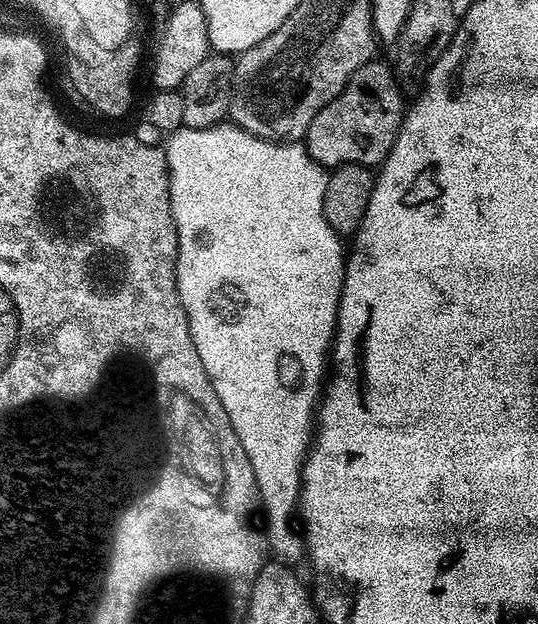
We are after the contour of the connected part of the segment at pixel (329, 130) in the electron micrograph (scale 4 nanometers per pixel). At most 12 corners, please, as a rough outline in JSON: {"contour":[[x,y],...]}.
{"contour":[[369,62],[310,122],[321,168],[383,165],[404,120],[396,73]]}

